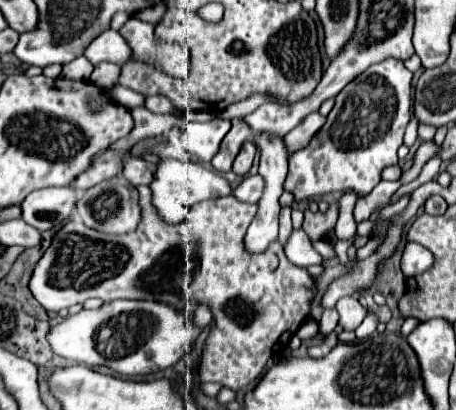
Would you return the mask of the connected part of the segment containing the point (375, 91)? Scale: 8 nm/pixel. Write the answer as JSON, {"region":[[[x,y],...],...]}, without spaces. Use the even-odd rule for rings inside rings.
{"region":[[[387,58],[379,64],[369,66],[363,74],[359,74],[353,82],[349,82],[343,88],[343,92],[337,94],[337,102],[329,112],[327,122],[323,124],[319,134],[315,134],[315,138],[303,150],[297,150],[289,156],[289,174],[283,182],[285,190],[291,192],[297,202],[341,190],[353,190],[359,198],[367,196],[381,182],[383,168],[395,166],[399,162],[397,150],[403,144],[405,126],[413,116],[411,90],[413,90],[413,72],[409,72],[401,60]]]}

